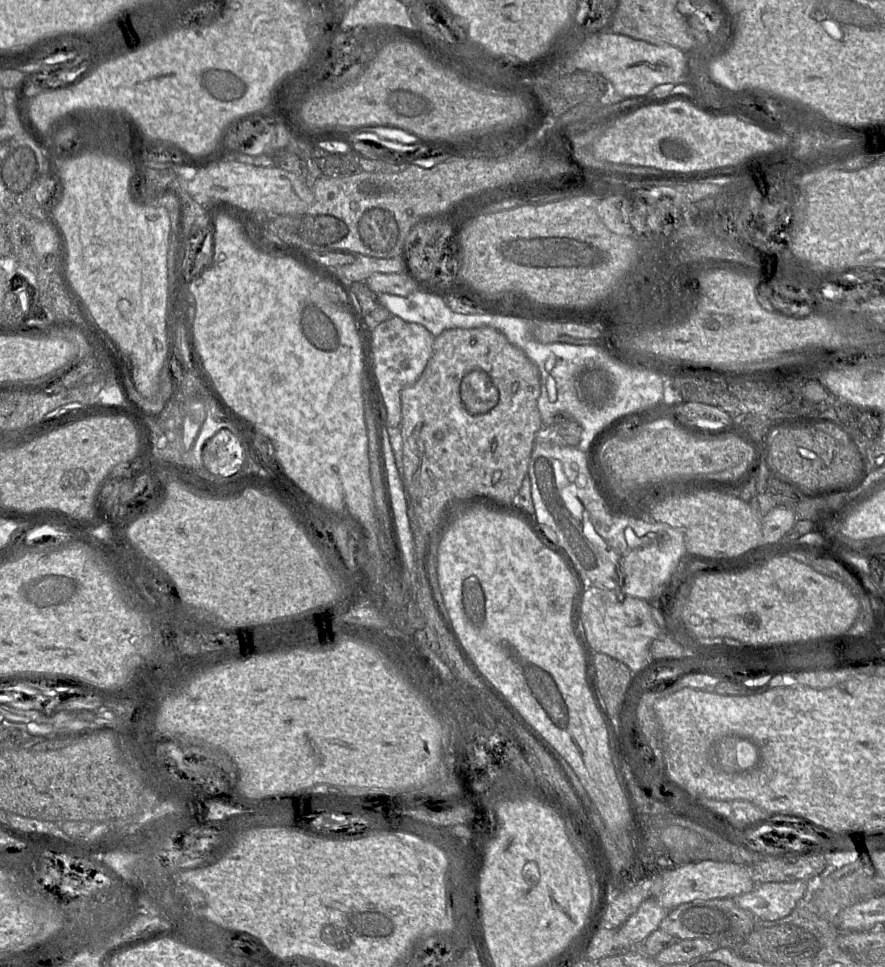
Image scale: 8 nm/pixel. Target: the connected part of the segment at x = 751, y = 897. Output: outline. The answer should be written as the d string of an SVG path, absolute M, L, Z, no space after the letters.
M797 880L793 882L767 882L756 886L745 894L726 899L733 899L736 905L748 910L758 921L778 920L789 915L803 901L807 892L808 882Z

